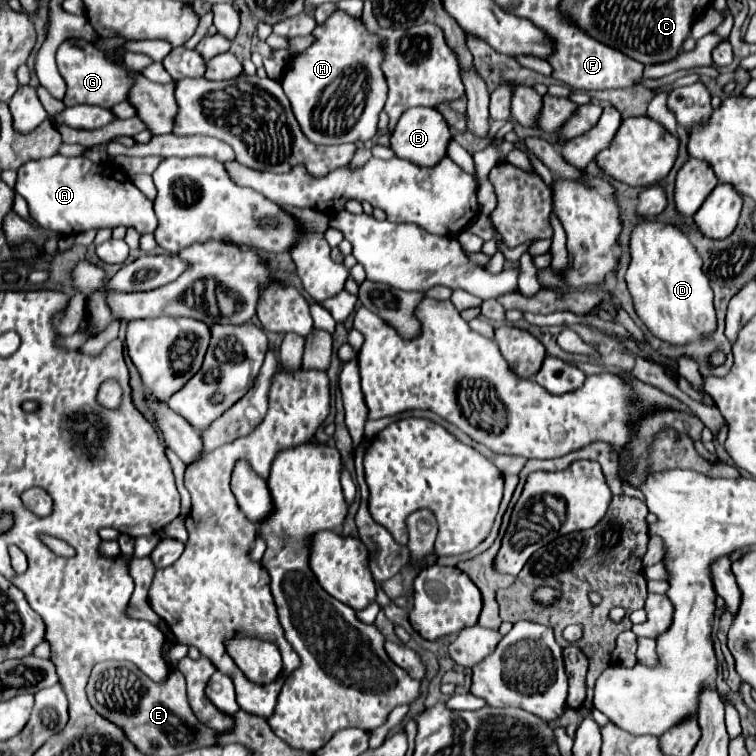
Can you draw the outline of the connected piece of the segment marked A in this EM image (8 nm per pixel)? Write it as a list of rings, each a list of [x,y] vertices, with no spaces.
[[[61,154],[51,158],[41,158],[41,160],[29,160],[19,168],[15,192],[27,200],[29,212],[39,222],[39,226],[59,234],[79,234],[89,228],[115,228],[115,226],[133,226],[139,234],[145,234],[157,228],[153,202],[133,186],[129,176],[121,172],[117,164],[111,162],[93,164],[85,156],[65,158]]]

